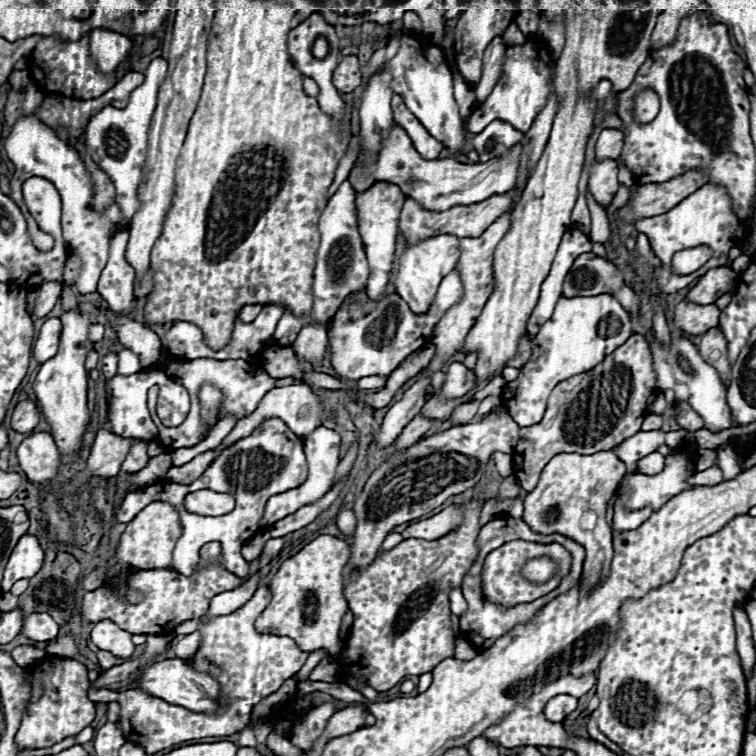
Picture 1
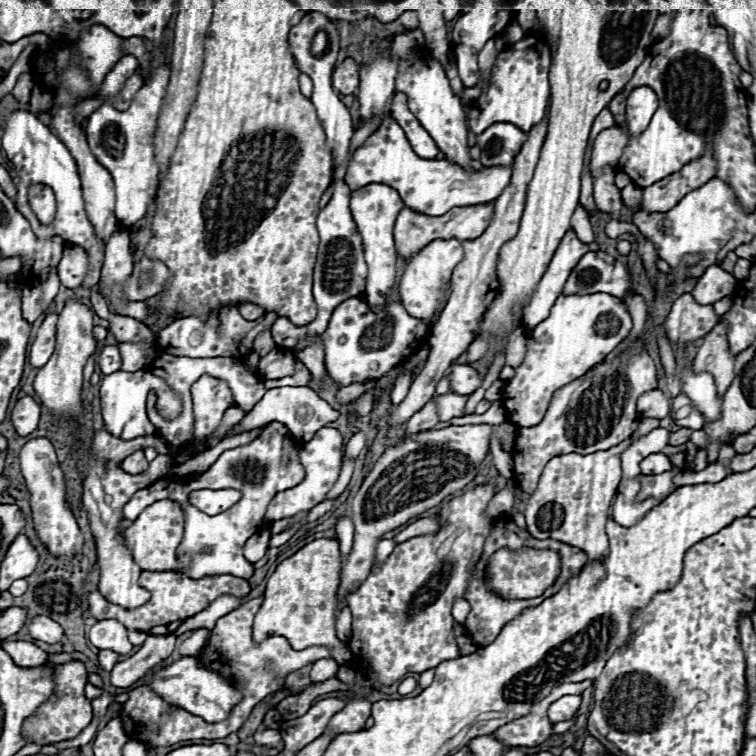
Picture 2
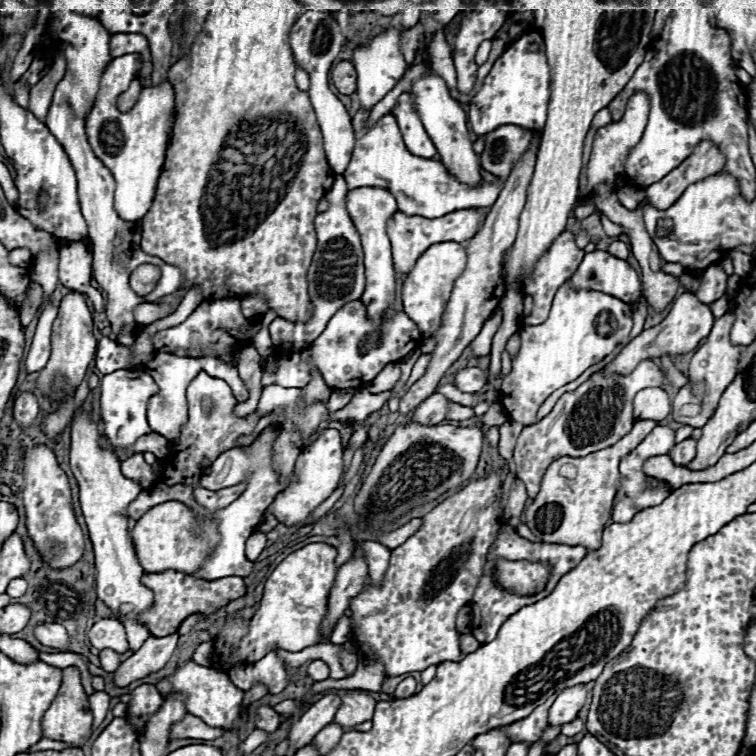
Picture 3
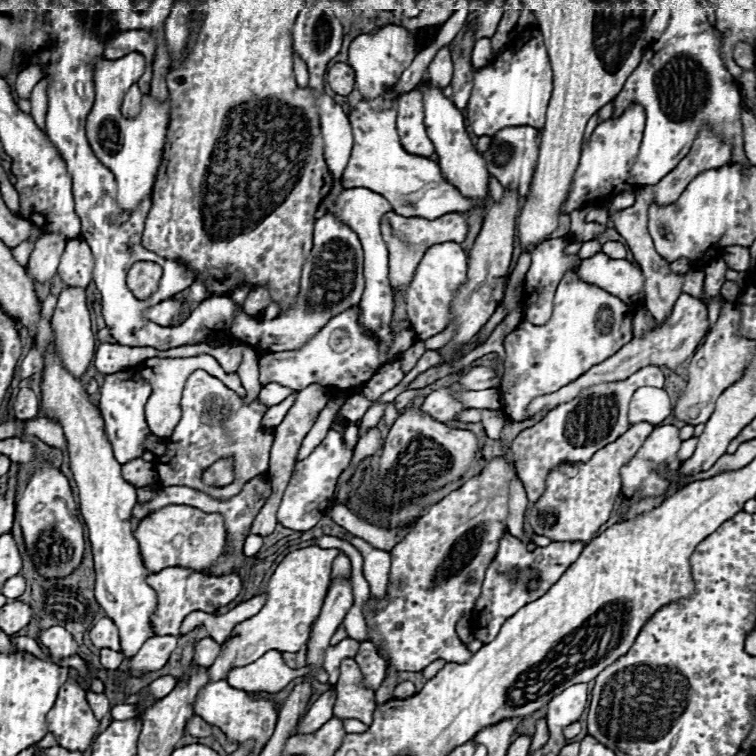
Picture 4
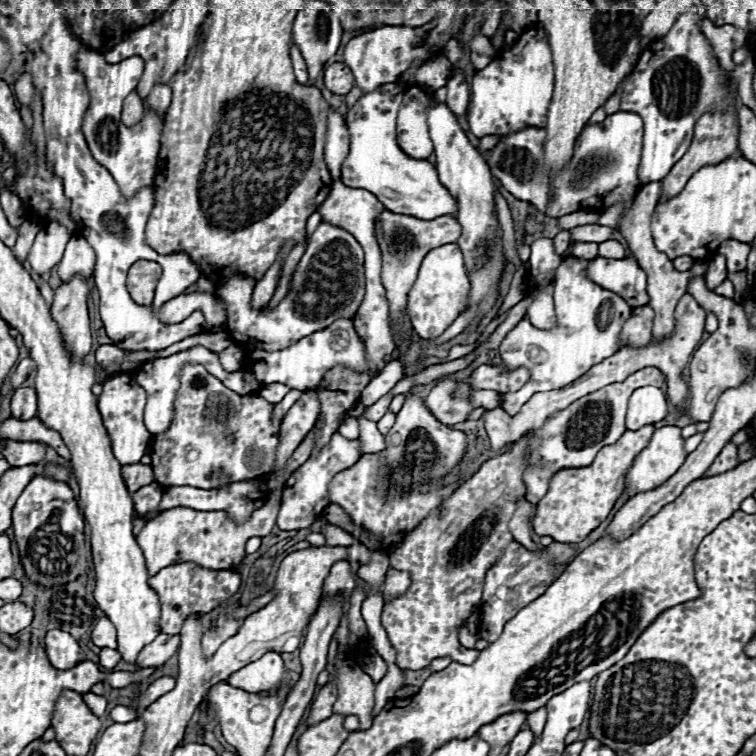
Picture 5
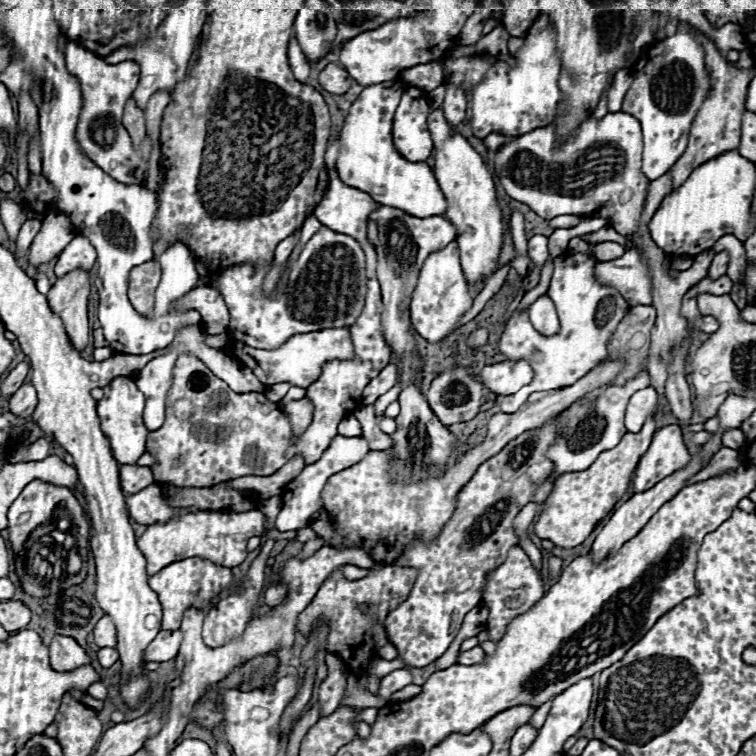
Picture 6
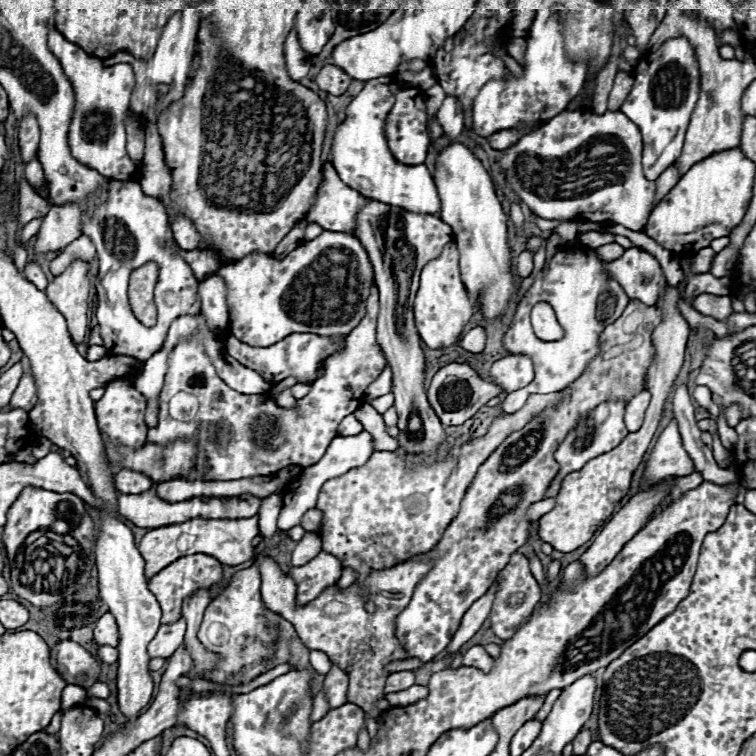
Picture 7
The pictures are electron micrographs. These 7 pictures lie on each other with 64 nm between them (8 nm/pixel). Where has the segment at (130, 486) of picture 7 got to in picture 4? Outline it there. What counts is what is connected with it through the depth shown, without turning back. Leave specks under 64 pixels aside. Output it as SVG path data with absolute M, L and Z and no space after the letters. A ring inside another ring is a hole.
M142 458L138 460L130 460L126 464L122 464L122 476L126 482L130 482L134 488L142 488L148 484L156 482L156 472L154 472L154 464L144 462Z

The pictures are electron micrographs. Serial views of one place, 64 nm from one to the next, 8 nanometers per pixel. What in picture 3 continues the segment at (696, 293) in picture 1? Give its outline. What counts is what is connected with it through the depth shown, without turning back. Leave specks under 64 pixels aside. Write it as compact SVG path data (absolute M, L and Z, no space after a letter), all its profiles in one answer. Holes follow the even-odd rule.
M722 264L708 266L702 276L702 286L696 292L698 300L702 300L704 304L710 304L710 302L722 298L724 290L726 290L726 280L728 280L728 276L724 274Z

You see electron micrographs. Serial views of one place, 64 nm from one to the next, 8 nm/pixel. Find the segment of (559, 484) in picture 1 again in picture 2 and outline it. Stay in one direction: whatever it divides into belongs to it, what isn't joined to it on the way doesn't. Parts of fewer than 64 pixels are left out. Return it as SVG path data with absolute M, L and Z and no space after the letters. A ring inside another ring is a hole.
M642 418L636 432L614 448L594 452L588 456L562 454L552 458L540 476L536 492L528 498L524 506L528 532L540 540L554 538L564 544L578 546L584 552L588 552L588 560L600 560L602 556L606 556L604 552L608 548L608 540L606 540L604 526L608 520L610 504L616 496L616 488L620 484L620 476L622 476L620 454L632 444L632 440L646 436L650 430L658 426L660 426L660 420Z

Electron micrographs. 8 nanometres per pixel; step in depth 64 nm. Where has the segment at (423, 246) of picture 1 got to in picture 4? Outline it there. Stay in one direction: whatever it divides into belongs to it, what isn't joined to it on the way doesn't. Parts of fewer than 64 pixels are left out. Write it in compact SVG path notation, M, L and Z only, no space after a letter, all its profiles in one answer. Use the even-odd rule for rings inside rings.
M456 242L436 244L428 248L422 262L416 268L416 276L406 290L406 310L420 340L428 340L442 332L452 320L452 302L458 288L466 282L466 262L468 256Z

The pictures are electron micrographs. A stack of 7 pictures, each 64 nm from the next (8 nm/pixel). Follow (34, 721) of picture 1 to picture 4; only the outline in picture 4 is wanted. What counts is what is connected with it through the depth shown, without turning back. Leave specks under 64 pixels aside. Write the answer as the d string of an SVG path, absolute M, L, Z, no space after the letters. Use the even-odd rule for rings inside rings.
M78 684L62 686L46 718L48 730L56 736L58 744L70 752L84 752L92 744L100 724L86 702L86 690L78 688Z

